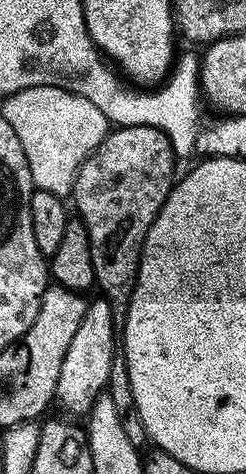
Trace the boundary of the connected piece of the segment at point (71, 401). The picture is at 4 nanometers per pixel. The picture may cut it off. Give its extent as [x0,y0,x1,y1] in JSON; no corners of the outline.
[54,296,116,416]

